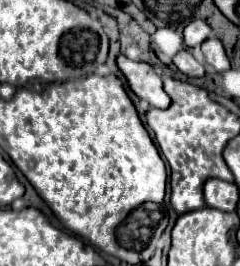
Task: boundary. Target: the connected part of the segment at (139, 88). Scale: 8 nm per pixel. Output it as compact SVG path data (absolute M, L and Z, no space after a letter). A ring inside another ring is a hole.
M119 54L117 56L117 66L123 72L123 76L129 82L129 88L141 98L147 100L155 108L167 108L169 106L169 96L163 90L161 76L155 72L155 68L147 62L135 62L129 60L127 56Z

